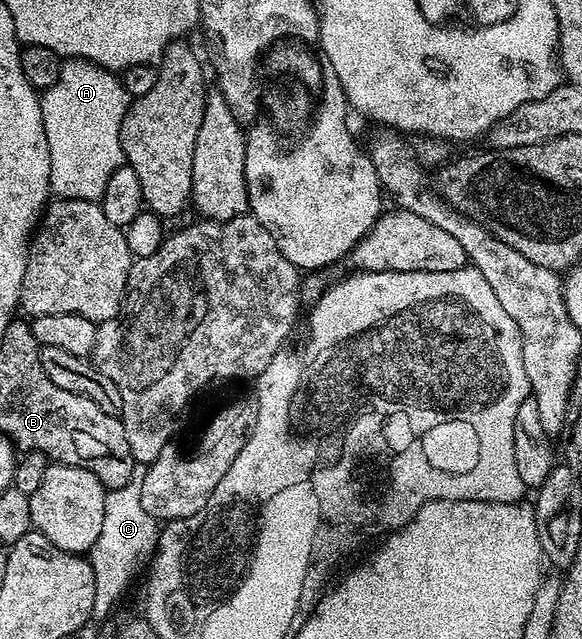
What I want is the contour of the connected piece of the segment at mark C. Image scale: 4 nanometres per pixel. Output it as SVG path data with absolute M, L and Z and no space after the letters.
M137 462L131 471L131 479L122 488L109 490L106 494L106 506L103 511L101 534L89 550L88 558L91 570L94 571L94 607L92 618L95 622L104 620L112 611L114 605L127 587L132 573L135 571L142 556L155 552L159 537L159 522L148 515L141 505L139 490L145 479L148 465Z

